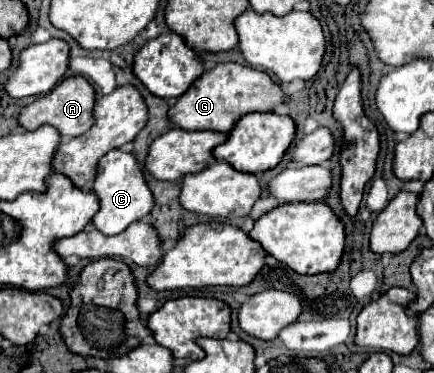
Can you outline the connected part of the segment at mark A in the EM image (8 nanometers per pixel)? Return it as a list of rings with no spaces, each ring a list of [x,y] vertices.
[[[70,75],[64,81],[60,81],[50,93],[42,95],[34,103],[26,105],[22,109],[18,121],[28,131],[38,129],[40,125],[48,123],[48,125],[54,125],[64,139],[72,139],[72,137],[82,135],[94,123],[94,101],[96,101],[96,93],[94,93],[92,85],[80,75]]]

